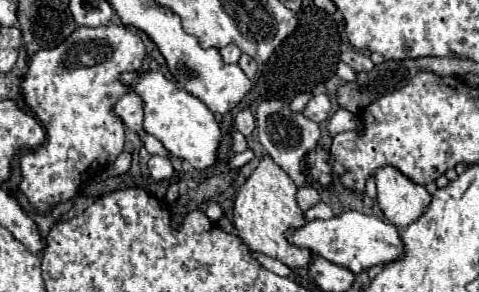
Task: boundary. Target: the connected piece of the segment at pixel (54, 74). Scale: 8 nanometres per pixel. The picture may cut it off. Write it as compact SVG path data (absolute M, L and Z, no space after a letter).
M104 25L104 27L78 27L62 45L54 49L42 49L32 55L32 61L26 69L22 93L26 105L40 117L44 129L46 129L46 141L30 149L20 159L22 169L22 183L20 191L28 197L28 201L40 209L46 211L52 205L66 203L72 197L76 197L78 187L86 183L96 171L112 165L116 157L124 149L124 123L114 113L116 101L130 91L130 87L124 85L120 79L126 71L140 71L144 63L144 43L142 39L126 29L124 25Z

